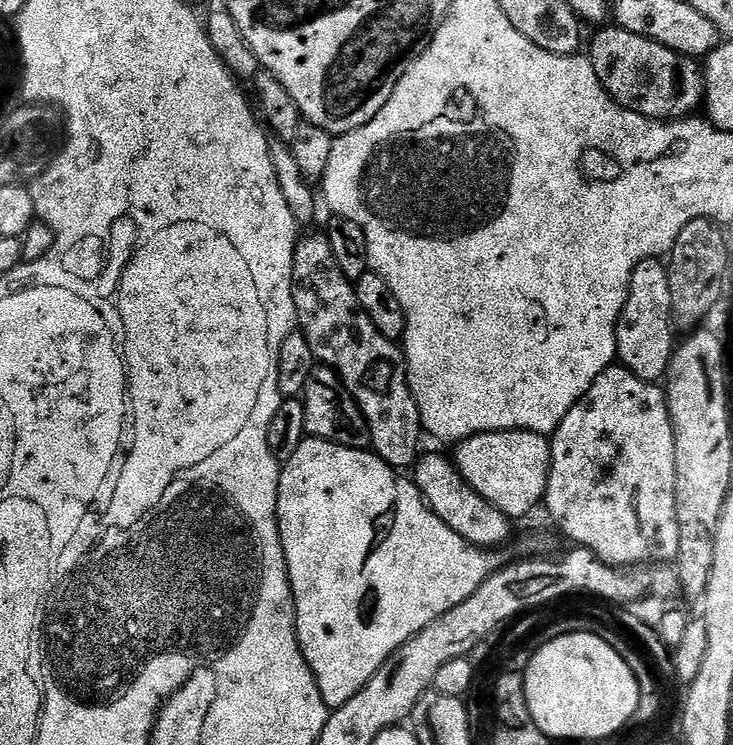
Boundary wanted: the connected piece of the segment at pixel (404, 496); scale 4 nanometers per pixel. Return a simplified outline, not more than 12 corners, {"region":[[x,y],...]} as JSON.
{"region":[[305,438],[275,527],[330,710],[501,567]]}

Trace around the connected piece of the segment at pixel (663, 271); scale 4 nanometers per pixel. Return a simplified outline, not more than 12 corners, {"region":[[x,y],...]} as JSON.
{"region":[[663,259],[638,262],[616,323],[619,363],[667,377],[674,351]]}

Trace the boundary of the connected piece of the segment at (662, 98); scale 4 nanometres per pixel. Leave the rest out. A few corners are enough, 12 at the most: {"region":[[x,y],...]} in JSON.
{"region":[[619,26],[592,40],[594,74],[649,120],[691,117],[691,56]]}

